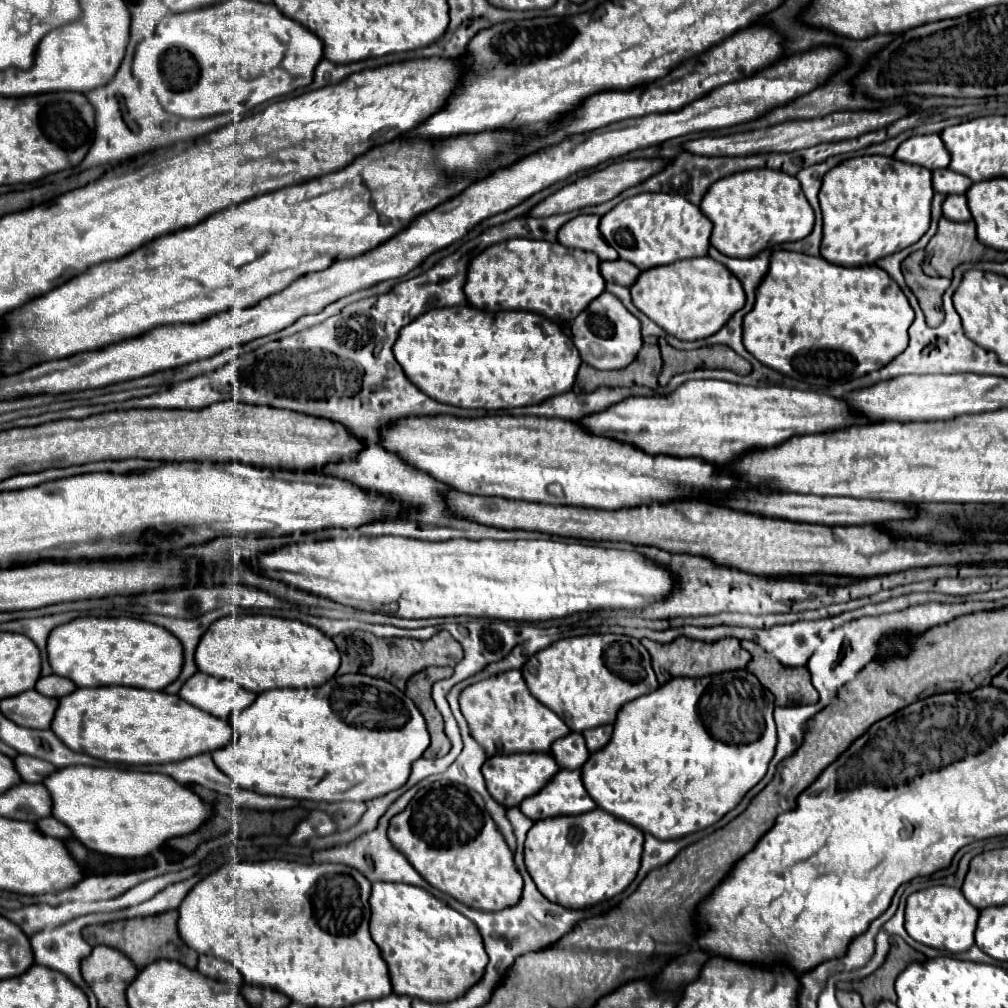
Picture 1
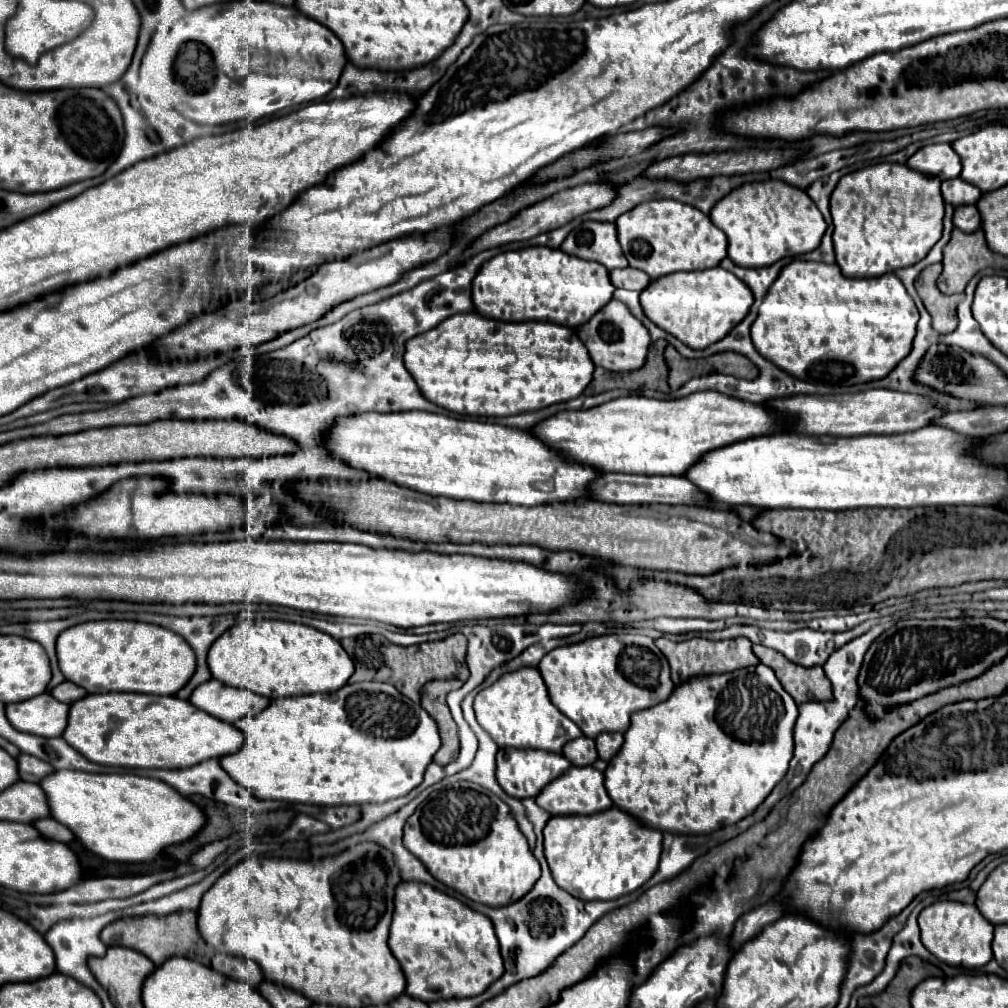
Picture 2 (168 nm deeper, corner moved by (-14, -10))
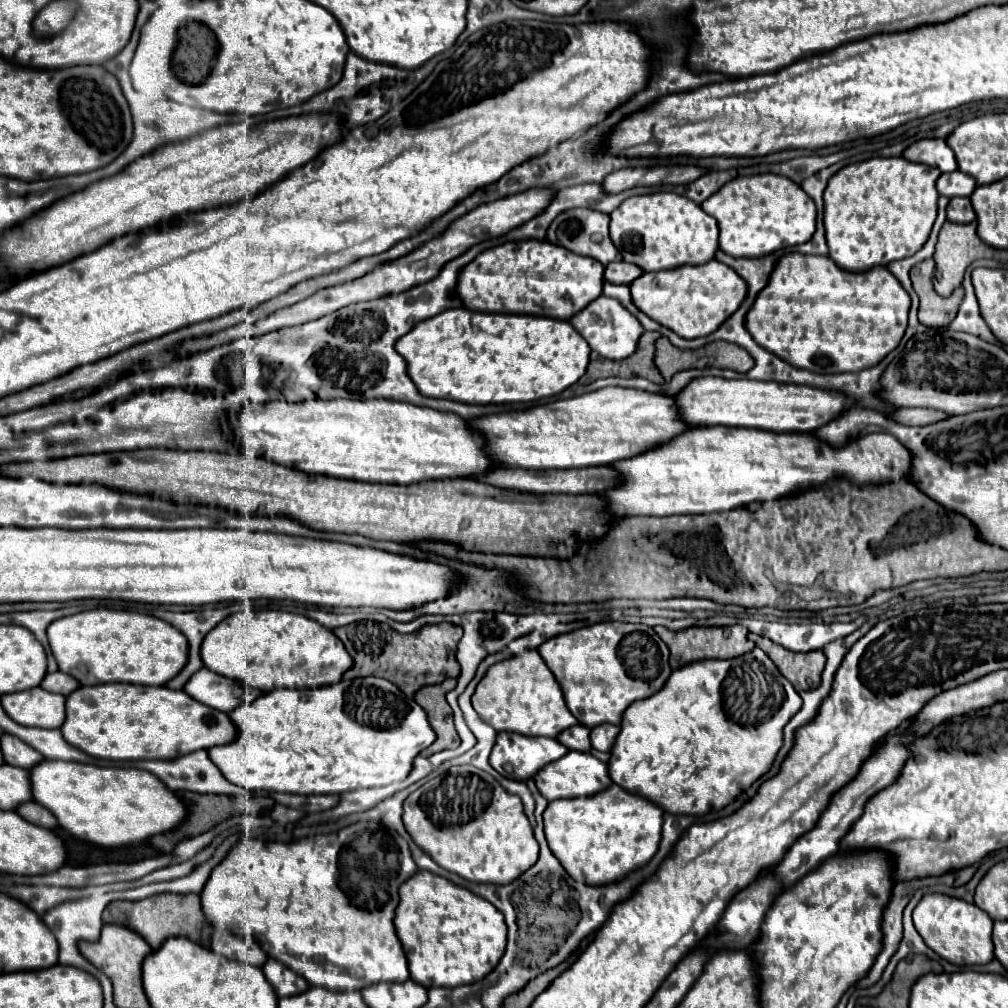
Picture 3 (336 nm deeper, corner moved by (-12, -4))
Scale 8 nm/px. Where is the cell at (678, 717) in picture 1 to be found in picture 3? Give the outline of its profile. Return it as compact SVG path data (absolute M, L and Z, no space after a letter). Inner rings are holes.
M754 649L746 655L740 655L736 659L706 659L706 661L696 661L690 665L684 665L680 669L676 669L668 683L652 697L644 699L644 701L636 701L632 703L632 707L628 707L628 711L624 711L624 719L622 719L622 729L616 737L616 743L612 747L612 757L608 763L608 773L610 779L620 785L622 789L626 789L628 793L646 797L648 801L660 805L664 811L672 813L672 815L706 815L706 813L716 813L720 809L724 809L726 805L734 803L738 799L738 795L748 789L754 781L758 781L764 773L770 771L778 751L782 749L784 743L784 727L786 723L798 713L798 709L802 707L802 699L800 695L794 691L794 687L782 677L782 673L778 671L778 667L770 661L770 657L762 651L762 649Z

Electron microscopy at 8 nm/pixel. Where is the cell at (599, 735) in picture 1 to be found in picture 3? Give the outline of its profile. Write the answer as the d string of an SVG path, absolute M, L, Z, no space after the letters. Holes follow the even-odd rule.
M598 725L592 729L590 733L590 741L592 741L592 747L598 749L598 751L610 751L614 741L616 741L616 735L618 735L620 727L618 725Z

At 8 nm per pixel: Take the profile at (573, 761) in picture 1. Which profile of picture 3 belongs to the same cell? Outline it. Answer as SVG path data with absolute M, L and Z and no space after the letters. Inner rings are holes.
M574 725L558 735L558 741L570 749L570 751L584 751L588 753L592 749L590 745L590 729L584 725Z

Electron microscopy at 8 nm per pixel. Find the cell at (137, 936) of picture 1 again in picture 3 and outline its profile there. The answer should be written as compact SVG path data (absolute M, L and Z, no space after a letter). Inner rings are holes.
M164 893L164 895L154 895L142 901L114 901L104 909L102 921L124 925L136 931L154 951L170 937L188 937L190 941L200 943L200 945L208 943L208 933L206 933L208 923L200 909L200 897L194 893L190 895Z

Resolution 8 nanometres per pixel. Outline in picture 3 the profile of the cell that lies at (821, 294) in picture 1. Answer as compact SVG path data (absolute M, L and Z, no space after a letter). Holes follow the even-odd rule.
M788 253L776 263L768 285L758 293L752 309L748 311L746 329L760 347L794 367L820 375L856 373L878 365L890 351L898 347L908 327L908 311L910 297L886 267L852 273L836 267L830 257Z

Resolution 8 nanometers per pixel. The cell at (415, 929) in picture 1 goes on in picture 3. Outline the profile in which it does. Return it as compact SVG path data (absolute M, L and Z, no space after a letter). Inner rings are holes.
M416 871L410 879L400 885L400 903L396 907L396 933L404 947L410 979L422 987L458 987L470 985L484 979L494 971L506 949L506 923L504 915L486 899L470 893L464 887L450 883L444 877L432 875L430 871Z

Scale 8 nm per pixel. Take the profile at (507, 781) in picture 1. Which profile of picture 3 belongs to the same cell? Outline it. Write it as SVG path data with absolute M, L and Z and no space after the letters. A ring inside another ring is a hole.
M498 733L490 755L490 765L508 779L528 781L544 765L566 755L566 747L556 739L530 739L516 733Z

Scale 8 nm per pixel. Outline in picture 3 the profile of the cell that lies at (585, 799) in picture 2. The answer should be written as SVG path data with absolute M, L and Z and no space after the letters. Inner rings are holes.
M570 751L566 753L562 759L548 763L540 775L534 777L538 791L548 799L548 801L556 801L556 799L576 799L576 797L590 797L596 795L604 789L608 789L612 785L610 777L608 777L608 767L606 763L598 761L596 757L592 757L590 753L580 753L580 751Z

